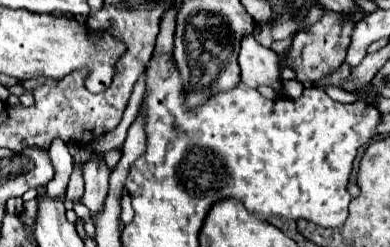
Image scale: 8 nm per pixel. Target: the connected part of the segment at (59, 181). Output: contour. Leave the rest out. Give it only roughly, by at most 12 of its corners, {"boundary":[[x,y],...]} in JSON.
{"boundary":[[60,139],[48,153],[55,175],[46,185],[50,197],[66,193],[73,157]]}

